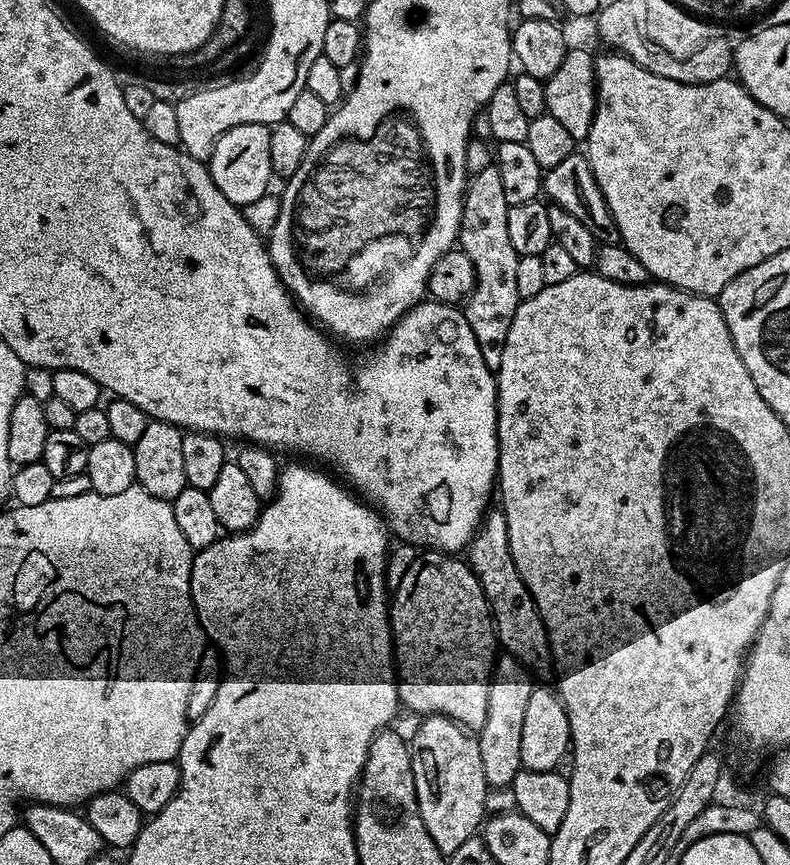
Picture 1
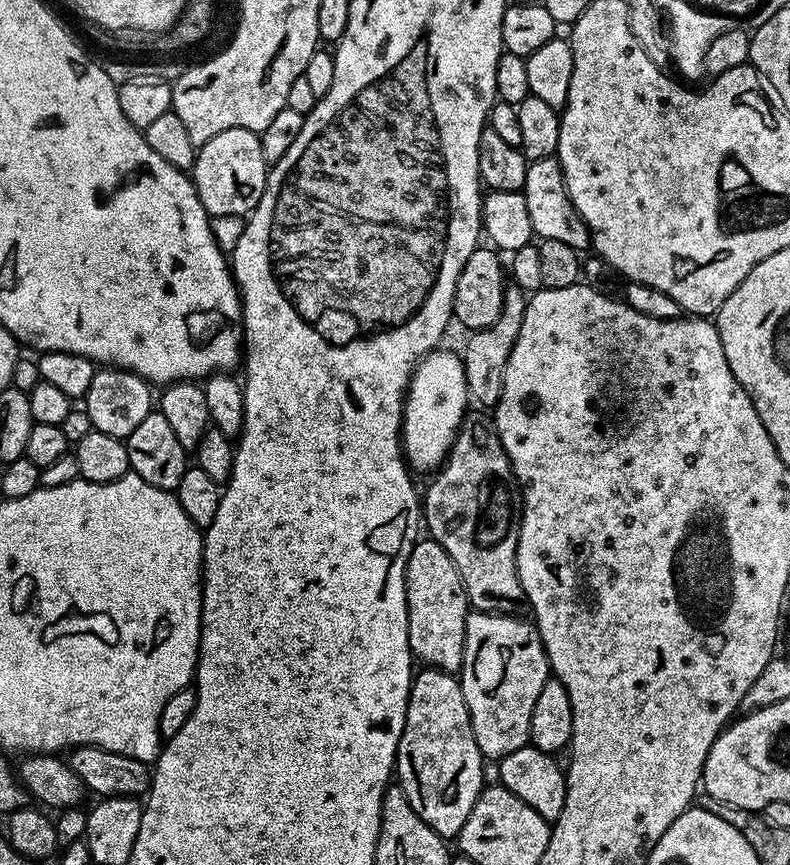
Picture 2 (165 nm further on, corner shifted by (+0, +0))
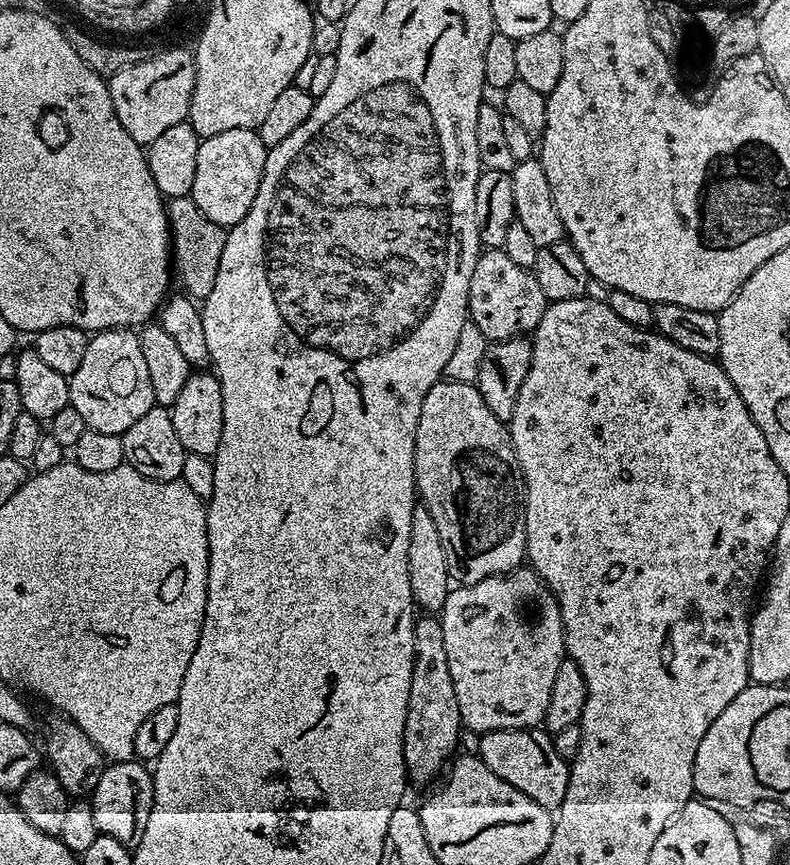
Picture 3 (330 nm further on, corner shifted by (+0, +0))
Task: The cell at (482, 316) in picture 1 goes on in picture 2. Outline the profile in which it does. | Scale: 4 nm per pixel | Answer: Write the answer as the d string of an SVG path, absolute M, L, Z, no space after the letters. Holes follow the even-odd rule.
M509 283L504 290L502 310L494 322L485 328L477 328L467 333L468 341L464 344L462 359L468 395L476 400L484 410L495 409L498 398L502 394L502 378L506 370L506 362L510 362L510 350L514 350L514 342L518 342L518 330L522 330L522 318L526 318L528 296L516 284Z

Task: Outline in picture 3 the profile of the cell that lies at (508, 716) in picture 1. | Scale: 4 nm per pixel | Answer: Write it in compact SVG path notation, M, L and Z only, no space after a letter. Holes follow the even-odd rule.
M521 566L504 576L453 587L439 617L446 662L450 662L450 678L454 678L454 694L458 694L461 725L477 734L543 725L546 706L550 706L550 690L554 687L558 666L566 658L566 649L560 603L539 574L531 567Z

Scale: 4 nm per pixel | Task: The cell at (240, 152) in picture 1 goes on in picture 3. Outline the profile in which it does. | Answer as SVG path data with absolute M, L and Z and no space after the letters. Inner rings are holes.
M251 128L225 130L223 134L205 136L198 146L198 166L194 169L191 198L210 218L210 222L231 226L244 220L258 198L258 186L266 166L268 149L264 147L259 131Z

